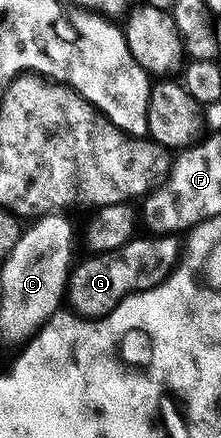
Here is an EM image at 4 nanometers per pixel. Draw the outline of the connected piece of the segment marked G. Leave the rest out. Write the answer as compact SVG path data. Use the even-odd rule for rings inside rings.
M138 235L132 241L128 241L123 247L111 250L110 253L93 253L86 261L78 260L69 275L69 287L67 290L68 304L73 304L85 319L101 317L104 313L110 313L114 307L132 293L142 293L153 289L156 285L163 283L172 275L173 269L182 259L183 245L173 235Z

